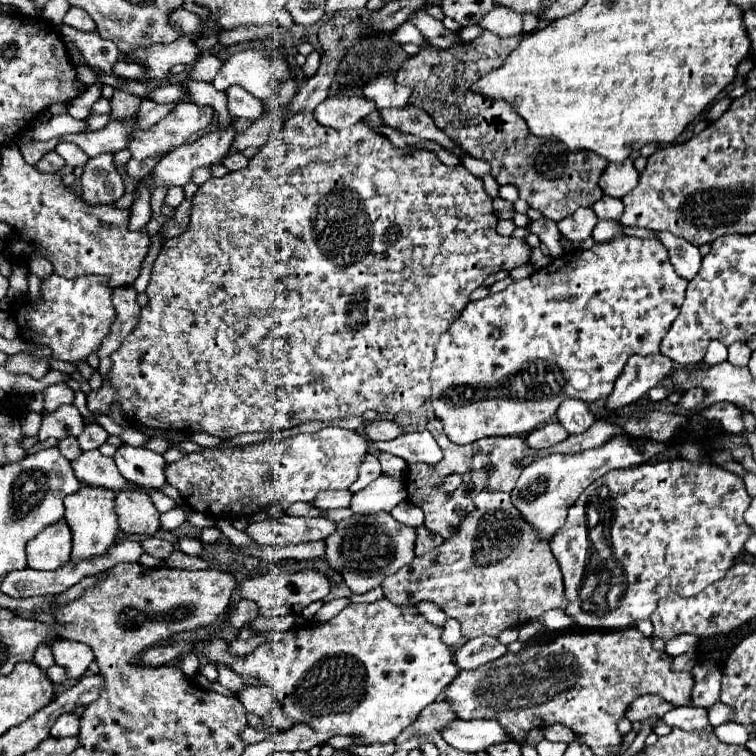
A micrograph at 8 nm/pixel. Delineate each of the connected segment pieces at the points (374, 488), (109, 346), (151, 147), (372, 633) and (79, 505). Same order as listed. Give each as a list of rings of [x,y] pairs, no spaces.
[[[379,475],[365,489],[357,491],[351,499],[353,513],[377,513],[391,511],[395,505],[407,499],[407,485],[403,479]]]
[[[121,287],[113,291],[113,305],[115,305],[115,313],[117,319],[111,325],[109,337],[105,337],[105,341],[101,343],[101,349],[97,351],[99,355],[99,373],[105,377],[105,373],[109,373],[111,369],[111,353],[119,349],[121,341],[135,329],[137,321],[139,321],[139,313],[141,307],[137,305],[137,293],[133,291],[133,287]]]
[[[179,103],[167,117],[147,131],[135,131],[129,141],[129,151],[135,159],[155,157],[167,153],[171,147],[179,147],[193,133],[203,133],[213,121],[215,111],[211,107],[197,107],[193,103]]]
[[[379,599],[375,603],[351,603],[347,605],[337,617],[333,617],[327,623],[319,623],[319,621],[307,621],[301,627],[289,629],[283,633],[283,637],[279,641],[265,641],[261,647],[257,647],[251,655],[245,657],[245,673],[249,673],[251,677],[257,677],[263,685],[269,685],[275,691],[275,697],[281,701],[283,705],[283,713],[287,717],[291,717],[297,723],[307,723],[311,725],[311,729],[315,729],[317,733],[337,733],[337,735],[355,735],[357,737],[357,745],[369,745],[369,743],[393,743],[397,733],[401,733],[405,727],[409,727],[419,713],[431,705],[443,691],[445,687],[457,677],[459,669],[453,663],[451,657],[451,647],[441,643],[441,627],[435,627],[431,623],[427,623],[413,605],[395,605],[389,599]]]
[[[85,485],[77,493],[65,497],[65,521],[73,533],[73,551],[71,551],[73,563],[103,555],[115,543],[119,533],[119,523],[113,507],[115,507],[115,491],[105,487]]]

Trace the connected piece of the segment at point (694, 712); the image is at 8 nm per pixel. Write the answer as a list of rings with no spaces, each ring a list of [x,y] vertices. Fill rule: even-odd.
[[[675,707],[661,717],[669,727],[679,727],[683,731],[699,731],[709,725],[707,709],[701,707]]]

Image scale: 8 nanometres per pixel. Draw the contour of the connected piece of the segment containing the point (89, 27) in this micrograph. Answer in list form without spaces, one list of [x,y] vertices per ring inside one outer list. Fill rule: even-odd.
[[[69,7],[67,15],[63,17],[63,23],[73,29],[79,29],[79,31],[95,31],[95,25],[93,25],[93,19],[89,17],[89,13],[85,13],[79,7]]]

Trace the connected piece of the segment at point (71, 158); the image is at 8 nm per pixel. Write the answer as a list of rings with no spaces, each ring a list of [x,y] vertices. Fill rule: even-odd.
[[[61,141],[55,151],[67,161],[67,165],[73,165],[73,167],[79,167],[79,165],[85,165],[89,161],[89,157],[73,143],[67,143],[67,141]]]

